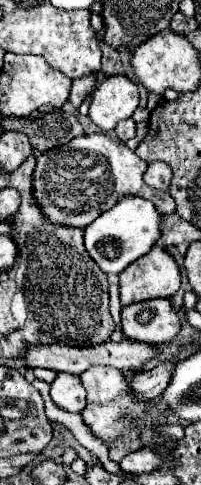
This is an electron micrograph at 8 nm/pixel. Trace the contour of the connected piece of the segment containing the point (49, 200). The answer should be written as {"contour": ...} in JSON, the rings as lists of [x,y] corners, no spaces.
{"contour":[[[92,133],[72,139],[68,145],[48,149],[36,157],[36,169],[32,175],[32,197],[48,221],[54,225],[86,227],[102,211],[110,209],[122,195],[140,195],[150,199],[162,215],[176,213],[172,197],[164,191],[152,189],[144,183],[142,175],[148,163],[136,157],[124,143],[112,141],[108,135]]]}

